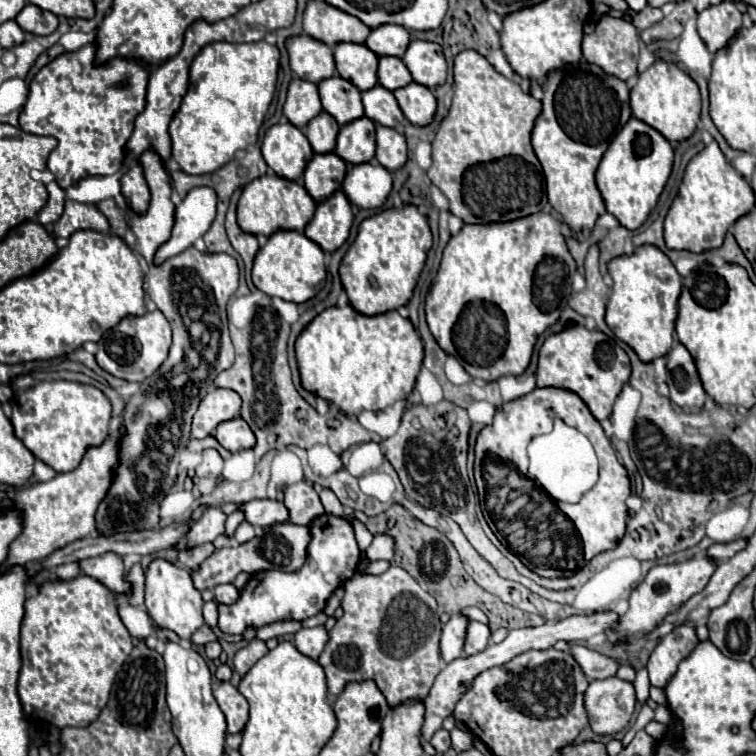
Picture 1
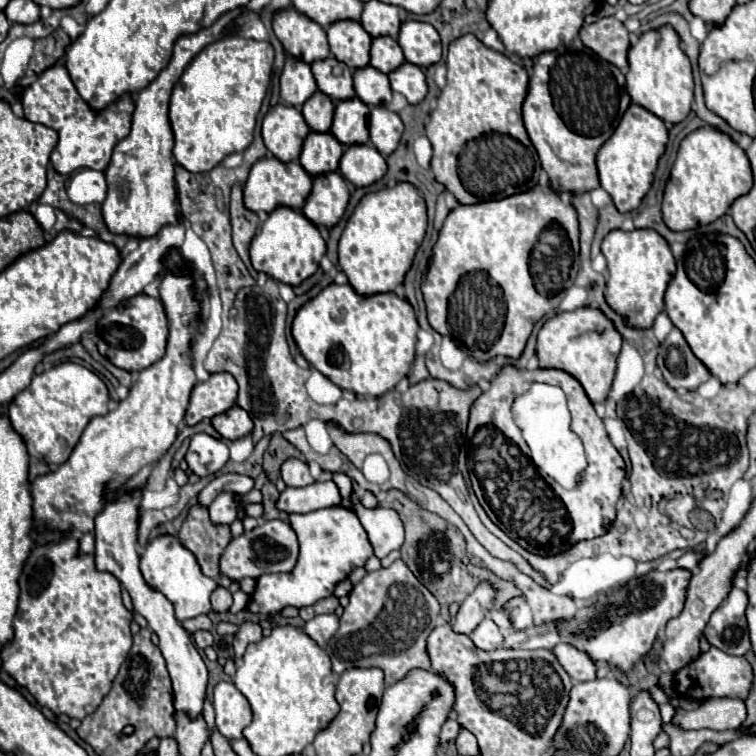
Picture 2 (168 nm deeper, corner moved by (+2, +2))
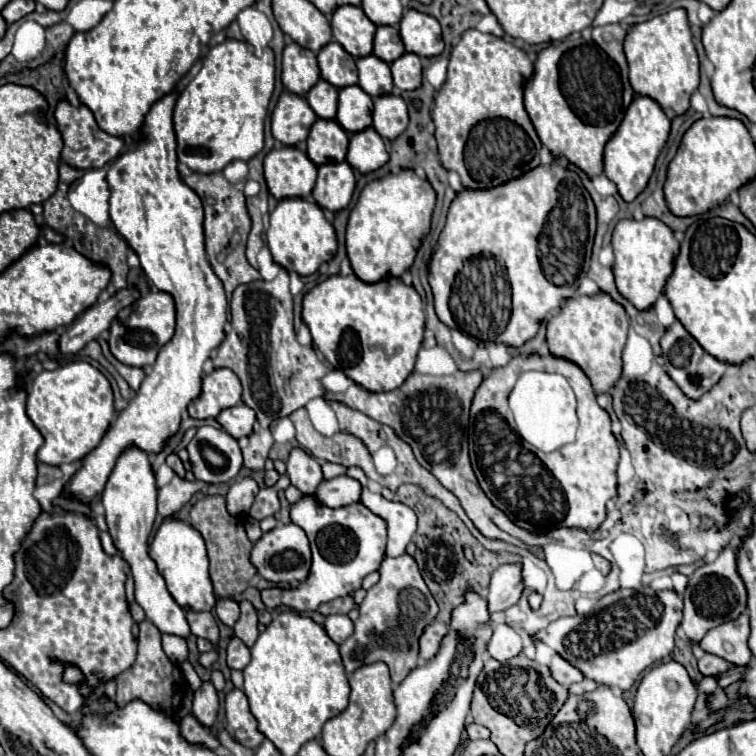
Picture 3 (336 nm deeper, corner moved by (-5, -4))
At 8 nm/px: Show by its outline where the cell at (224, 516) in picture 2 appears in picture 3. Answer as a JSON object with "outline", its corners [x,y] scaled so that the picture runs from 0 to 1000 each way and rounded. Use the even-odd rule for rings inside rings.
{"outline":[[[320,631],[320,634],[310,636],[302,647],[302,655],[299,655],[302,676],[307,681],[325,681],[336,665],[341,647],[344,644],[333,631]]]}

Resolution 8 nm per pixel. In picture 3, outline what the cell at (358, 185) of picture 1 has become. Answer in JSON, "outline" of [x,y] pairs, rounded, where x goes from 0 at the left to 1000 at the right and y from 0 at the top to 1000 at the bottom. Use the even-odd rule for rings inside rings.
{"outline":[[[484,168],[481,173],[463,179],[458,213],[476,229],[489,229],[513,213],[508,184],[497,179],[495,168]]]}

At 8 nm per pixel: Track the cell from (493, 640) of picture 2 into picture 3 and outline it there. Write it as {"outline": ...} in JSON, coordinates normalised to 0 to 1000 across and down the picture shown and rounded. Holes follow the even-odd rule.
{"outline":[[[656,827],[646,851],[646,864],[656,874],[667,874],[690,864],[690,843],[672,827]]]}

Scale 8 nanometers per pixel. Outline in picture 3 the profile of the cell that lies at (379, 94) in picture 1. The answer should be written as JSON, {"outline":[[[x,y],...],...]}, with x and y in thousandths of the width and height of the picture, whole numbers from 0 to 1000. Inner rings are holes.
{"outline":[[[484,73],[471,78],[471,89],[474,89],[474,112],[489,126],[489,128],[500,128],[508,123],[519,120],[519,99],[516,99],[516,86],[508,83],[503,75],[497,73]]]}

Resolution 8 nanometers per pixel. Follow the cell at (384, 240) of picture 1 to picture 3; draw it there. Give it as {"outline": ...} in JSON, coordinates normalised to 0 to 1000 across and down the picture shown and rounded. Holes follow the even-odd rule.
{"outline":[[[545,224],[489,239],[460,290],[458,327],[468,361],[484,374],[497,374],[513,364],[529,366],[545,351],[558,313],[569,306],[574,266],[577,253],[569,239],[556,237]]]}

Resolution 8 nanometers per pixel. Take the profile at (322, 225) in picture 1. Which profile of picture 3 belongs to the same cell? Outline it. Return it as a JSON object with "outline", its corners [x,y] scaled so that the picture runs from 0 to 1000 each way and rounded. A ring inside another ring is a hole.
{"outline":[[[458,213],[429,216],[421,221],[421,237],[413,250],[415,266],[437,279],[450,279],[460,274],[468,255],[468,226]]]}

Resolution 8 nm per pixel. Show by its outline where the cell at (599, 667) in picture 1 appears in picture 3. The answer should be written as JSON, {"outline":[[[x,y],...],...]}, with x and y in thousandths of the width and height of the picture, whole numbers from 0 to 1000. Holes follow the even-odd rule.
{"outline":[[[733,866],[733,872],[730,872],[730,877],[725,880],[725,885],[730,888],[730,896],[733,896],[741,906],[746,906],[746,909],[751,909],[751,906],[765,903],[765,901],[772,898],[772,893],[770,893],[762,882],[757,882],[749,872],[743,872],[741,866]]]}

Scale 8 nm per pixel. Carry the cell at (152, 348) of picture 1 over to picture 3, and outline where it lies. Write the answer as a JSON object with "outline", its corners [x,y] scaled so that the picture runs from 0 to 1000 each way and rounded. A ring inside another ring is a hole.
{"outline":[[[196,385],[193,390],[183,393],[175,403],[161,409],[146,430],[146,464],[148,470],[161,478],[164,483],[175,485],[193,485],[206,478],[214,456],[220,456],[230,443],[230,396],[217,385]]]}

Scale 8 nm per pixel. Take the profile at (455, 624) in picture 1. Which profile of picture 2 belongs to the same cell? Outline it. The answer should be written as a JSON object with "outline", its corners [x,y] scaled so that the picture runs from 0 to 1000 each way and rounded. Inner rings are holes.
{"outline":[[[636,771],[607,803],[602,819],[599,819],[599,835],[623,840],[626,832],[642,819],[647,800],[652,798],[652,776],[647,771]]]}

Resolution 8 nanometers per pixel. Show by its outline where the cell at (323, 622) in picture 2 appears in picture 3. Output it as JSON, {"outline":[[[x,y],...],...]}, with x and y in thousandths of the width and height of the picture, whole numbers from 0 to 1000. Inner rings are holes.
{"outline":[[[434,813],[429,821],[429,832],[437,840],[437,845],[450,853],[455,845],[466,840],[468,824],[463,821],[460,813]]]}

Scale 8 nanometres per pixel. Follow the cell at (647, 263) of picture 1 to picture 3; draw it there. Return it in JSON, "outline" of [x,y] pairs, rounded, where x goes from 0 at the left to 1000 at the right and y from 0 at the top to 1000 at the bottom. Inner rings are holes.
{"outline":[[[868,287],[841,290],[820,290],[810,308],[812,327],[812,364],[817,385],[839,401],[841,409],[857,409],[873,390],[881,377],[881,369],[889,364],[892,343],[897,335],[897,319],[892,306]]]}

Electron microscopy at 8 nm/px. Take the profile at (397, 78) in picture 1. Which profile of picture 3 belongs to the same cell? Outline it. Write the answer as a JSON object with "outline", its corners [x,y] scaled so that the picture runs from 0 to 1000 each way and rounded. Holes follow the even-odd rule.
{"outline":[[[500,36],[495,44],[495,73],[508,78],[511,83],[519,83],[534,70],[534,60],[526,44],[526,36]]]}

